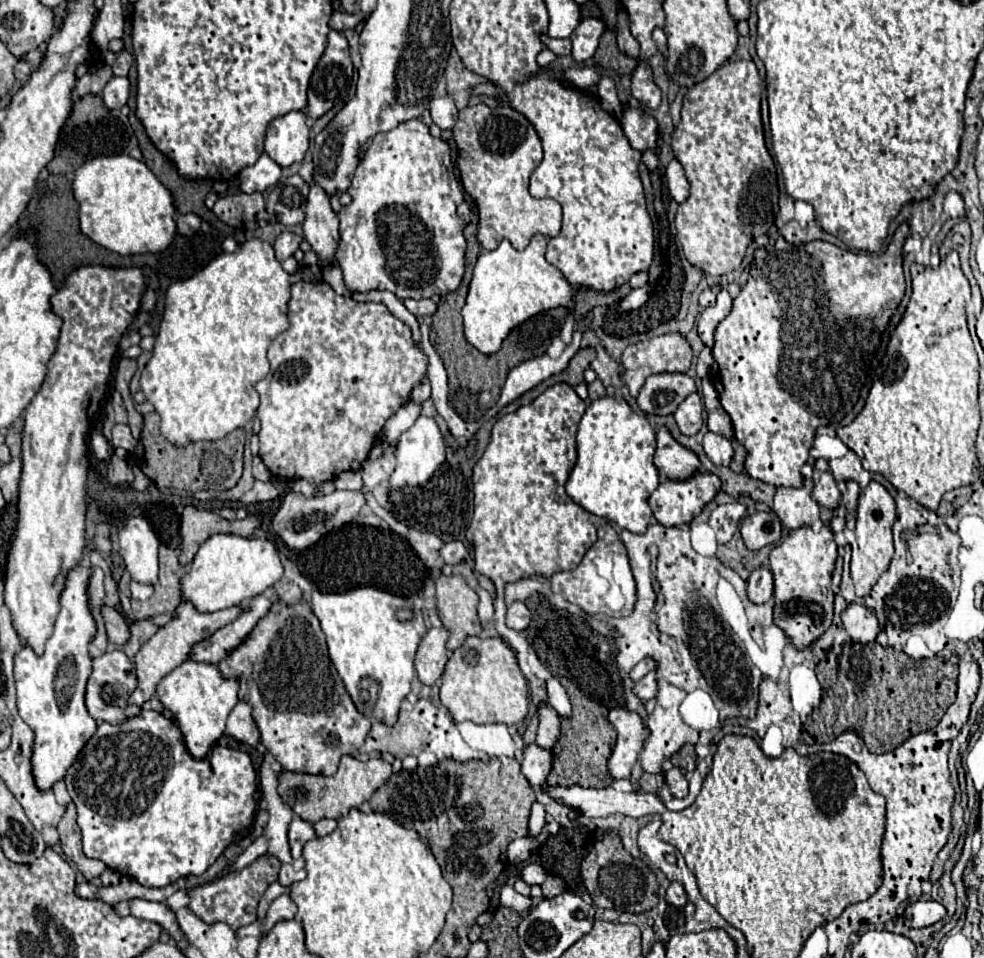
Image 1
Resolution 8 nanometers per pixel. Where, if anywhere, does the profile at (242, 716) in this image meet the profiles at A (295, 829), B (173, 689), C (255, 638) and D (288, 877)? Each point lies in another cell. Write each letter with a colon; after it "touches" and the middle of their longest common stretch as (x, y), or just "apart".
A: apart
B: touches (228, 716)
C: touches (252, 717)
D: apart

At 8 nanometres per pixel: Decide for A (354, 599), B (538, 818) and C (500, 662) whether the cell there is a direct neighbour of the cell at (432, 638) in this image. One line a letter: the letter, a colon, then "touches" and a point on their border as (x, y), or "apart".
A: touches (416, 652)
B: apart
C: touches (444, 667)

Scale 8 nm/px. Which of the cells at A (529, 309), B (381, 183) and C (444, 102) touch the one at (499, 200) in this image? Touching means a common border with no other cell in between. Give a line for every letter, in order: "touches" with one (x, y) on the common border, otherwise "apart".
A: touches (513, 246)
B: touches (457, 170)
C: touches (455, 119)

